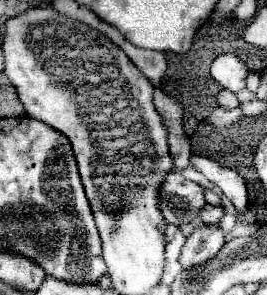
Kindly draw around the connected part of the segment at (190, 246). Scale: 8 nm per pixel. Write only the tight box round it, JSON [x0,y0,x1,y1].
[179,226,223,266]

